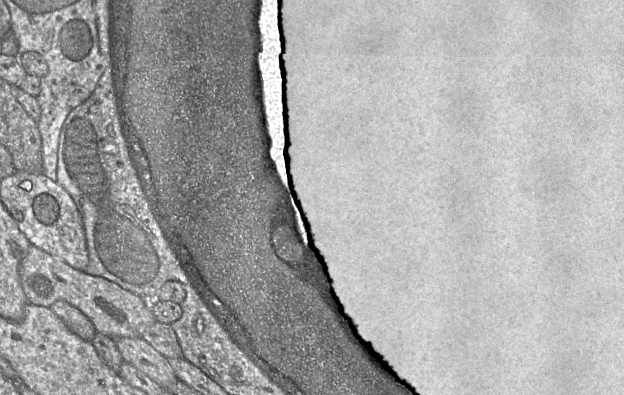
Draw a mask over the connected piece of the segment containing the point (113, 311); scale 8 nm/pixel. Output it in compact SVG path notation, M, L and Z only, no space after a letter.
M32 244L20 263L19 276L30 304L50 307L58 300L66 301L92 322L97 333L113 339L140 337L156 322L151 302L145 302L140 296L103 277L77 270Z

